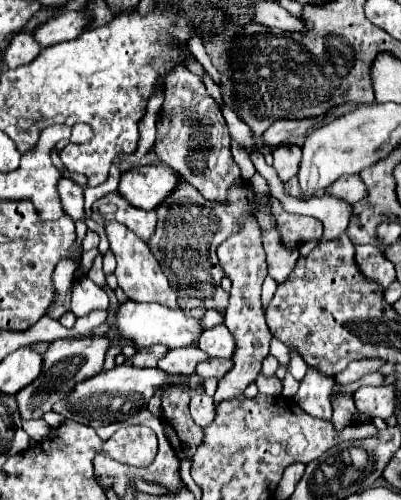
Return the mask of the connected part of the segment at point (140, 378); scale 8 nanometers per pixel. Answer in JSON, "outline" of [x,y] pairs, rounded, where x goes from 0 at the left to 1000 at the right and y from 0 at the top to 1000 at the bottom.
{"outline":[[[287,730],[272,742],[252,742],[202,766],[192,766],[172,790],[132,810],[137,826],[152,826],[162,838],[182,838],[217,854],[257,854],[292,842],[317,842],[367,814],[377,790],[387,790],[401,770],[416,766],[416,750],[397,738],[332,734],[332,730]]]}

